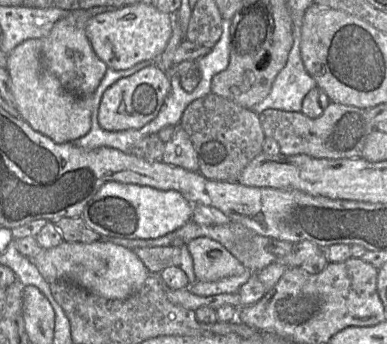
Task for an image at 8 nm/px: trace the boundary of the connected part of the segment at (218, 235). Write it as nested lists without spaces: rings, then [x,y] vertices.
[[[189,221],[183,227],[177,229],[174,232],[168,233],[165,236],[155,239],[125,239],[110,236],[100,236],[98,241],[106,241],[110,243],[117,243],[128,249],[144,248],[144,247],[157,247],[157,246],[170,246],[187,244],[190,240],[197,237],[207,237],[218,243],[221,243],[235,258],[245,267],[253,273],[257,273],[261,269],[275,262],[276,257],[267,250],[268,238],[256,234],[241,224],[235,222],[228,222],[222,225],[198,225],[193,221]]]

